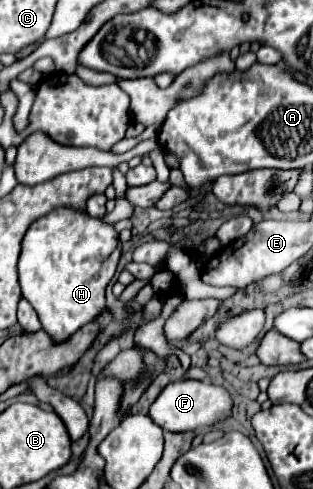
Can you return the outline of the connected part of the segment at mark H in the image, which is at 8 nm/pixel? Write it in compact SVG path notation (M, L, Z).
M65 207L51 211L49 215L37 219L29 227L19 257L19 281L23 297L37 311L41 327L53 339L53 343L67 341L77 329L95 321L105 311L105 287L115 275L119 261L117 245L119 245L119 233L103 219L93 219L87 213L79 213Z

